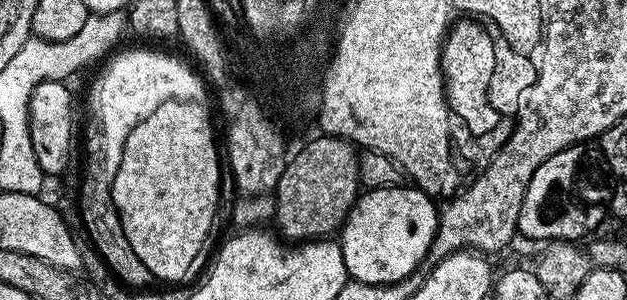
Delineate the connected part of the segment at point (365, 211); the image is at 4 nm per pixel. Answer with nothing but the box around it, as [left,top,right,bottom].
[338,186,438,284]

